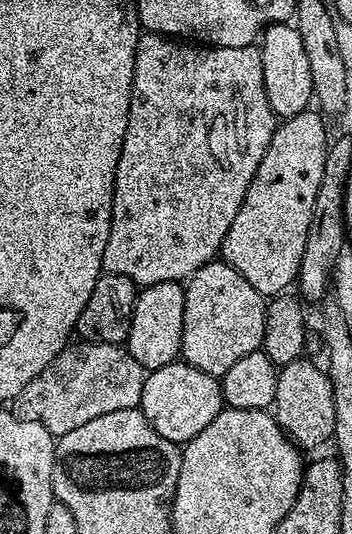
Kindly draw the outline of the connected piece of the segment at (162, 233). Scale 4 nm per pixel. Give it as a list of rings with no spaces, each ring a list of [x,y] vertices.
[[[141,34],[136,46],[136,60],[134,61],[128,132],[122,141],[122,153],[118,157],[118,165],[116,166],[110,237],[106,241],[106,249],[104,250],[103,270],[109,275],[130,277],[141,288],[146,288],[162,281],[170,281],[171,283],[187,281],[191,279],[194,272],[202,269],[202,265],[213,262],[220,255],[220,246],[226,233],[230,233],[234,213],[238,213],[238,209],[242,209],[246,189],[250,189],[250,181],[254,181],[254,173],[258,173],[258,165],[270,145],[277,126],[278,117],[270,109],[270,101],[266,101],[266,85],[262,77],[262,57],[259,46],[189,45],[187,42],[177,41],[166,35]]]

